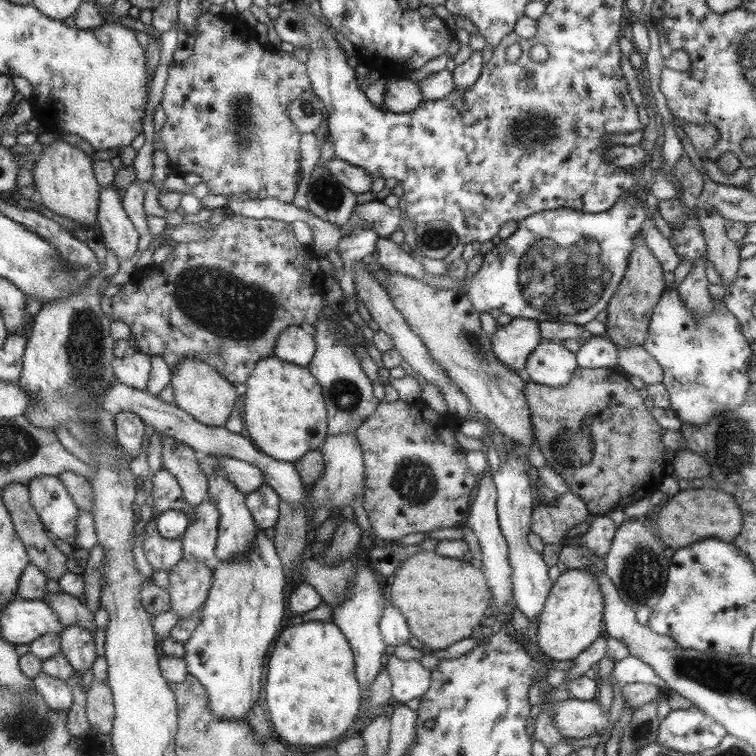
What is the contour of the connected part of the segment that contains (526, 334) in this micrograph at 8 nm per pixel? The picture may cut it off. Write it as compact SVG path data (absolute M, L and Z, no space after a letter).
M521 318L511 319L505 325L497 325L497 330L490 338L498 362L503 364L507 370L526 377L527 358L542 339L538 321Z

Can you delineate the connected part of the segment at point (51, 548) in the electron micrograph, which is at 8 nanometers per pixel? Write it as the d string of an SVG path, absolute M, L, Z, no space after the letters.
M11 482L5 485L1 491L1 500L5 504L6 510L13 519L14 529L18 537L26 547L26 553L29 555L30 564L36 566L41 574L44 574L49 580L59 580L67 571L65 567L66 556L53 545L49 532L44 528L35 510L29 504L29 494L26 485L17 482Z

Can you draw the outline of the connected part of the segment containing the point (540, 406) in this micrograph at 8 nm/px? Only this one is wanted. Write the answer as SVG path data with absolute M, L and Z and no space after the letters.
M579 368L574 371L574 375L571 381L565 387L549 387L542 386L538 383L533 383L529 380L525 380L525 396L527 407L530 408L530 420L533 424L533 434L534 438L539 444L540 452L545 459L545 464L547 467L552 468L565 482L568 486L568 490L582 499L582 502L586 504L586 510L592 516L595 515L605 515L611 511L615 511L618 507L623 507L625 504L634 503L652 495L657 492L661 480L665 478L665 460L663 460L663 454L665 454L665 448L661 444L661 434L663 434L664 429L657 426L657 422L651 418L649 410L645 408L643 404L643 398L639 396L639 390L635 390L623 376L615 374L613 369L607 368L597 368L597 369L587 369Z

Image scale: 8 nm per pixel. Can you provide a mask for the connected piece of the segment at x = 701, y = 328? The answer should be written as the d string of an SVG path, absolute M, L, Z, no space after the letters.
M674 288L663 293L659 302L654 306L654 312L650 318L649 332L642 347L651 355L662 371L662 384L669 394L669 410L675 412L681 425L705 426L711 417L723 414L725 410L735 410L743 404L749 387L749 379L746 376L749 366L749 357L752 352L747 338L741 334L738 319L731 314L725 304L719 303L714 298L714 305L709 314L700 318L692 316L686 309L678 291Z

